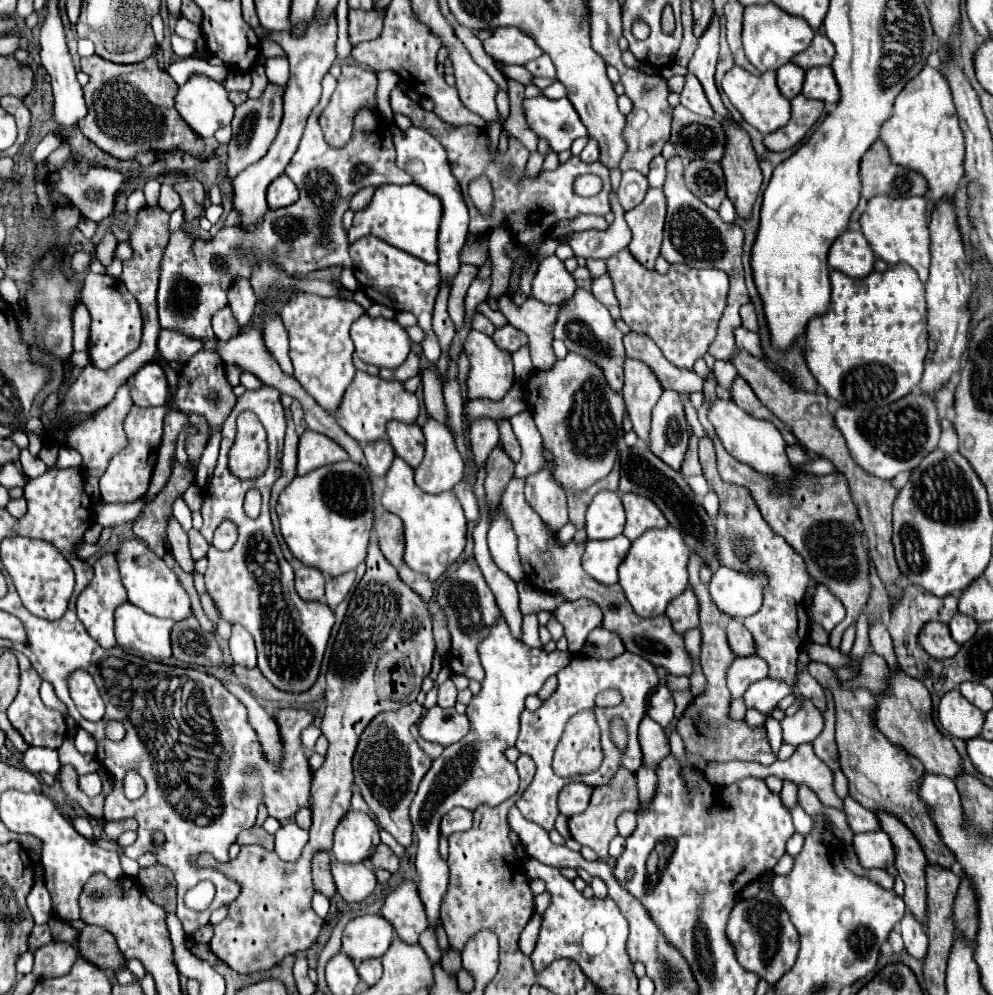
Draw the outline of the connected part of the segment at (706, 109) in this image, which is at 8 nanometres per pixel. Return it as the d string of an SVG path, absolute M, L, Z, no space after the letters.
M686 74L686 86L680 94L680 102L684 108L700 114L700 116L714 116L714 110L710 108L706 94L702 90L702 84L698 84L698 78L694 78L694 74Z

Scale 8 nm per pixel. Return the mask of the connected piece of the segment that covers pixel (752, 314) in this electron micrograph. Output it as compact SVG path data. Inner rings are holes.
M744 304L744 306L740 308L740 316L742 316L742 326L744 326L746 330L752 330L752 332L758 332L758 330L760 330L758 314L756 314L754 304Z

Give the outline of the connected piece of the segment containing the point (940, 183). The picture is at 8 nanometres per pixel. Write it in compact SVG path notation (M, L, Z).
M926 66L916 78L912 78L904 90L898 94L896 102L894 102L894 110L892 116L882 124L880 130L880 140L886 144L892 160L900 166L906 168L914 168L916 172L920 172L930 186L930 202L928 202L928 210L932 210L934 202L938 202L944 194L948 194L952 198L956 184L962 178L964 172L964 136L962 130L958 126L958 114L954 112L954 102L950 100L950 84L946 84L946 78L942 76L940 70Z

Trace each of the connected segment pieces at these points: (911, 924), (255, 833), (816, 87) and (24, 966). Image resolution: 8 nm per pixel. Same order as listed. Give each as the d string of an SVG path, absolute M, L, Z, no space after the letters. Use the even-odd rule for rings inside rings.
M908 912L902 922L900 922L900 934L904 938L904 946L906 952L910 956L914 956L916 960L926 960L926 948L928 948L928 940L926 940L926 930L924 926Z
M252 826L252 828L240 832L238 844L260 844L260 846L264 846L266 850L274 850L274 836L268 834L264 828Z
M818 66L806 70L806 80L802 86L802 94L806 98L822 100L822 102L838 102L840 92L830 66Z
M25 952L17 960L16 971L19 974L26 975L32 971L33 964L33 954L31 952Z

